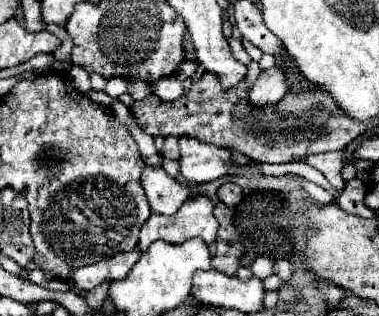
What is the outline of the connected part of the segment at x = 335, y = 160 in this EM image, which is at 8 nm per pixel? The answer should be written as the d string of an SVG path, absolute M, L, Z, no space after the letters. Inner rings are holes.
M321 153L310 155L310 157L294 157L294 162L310 163L312 167L316 167L320 173L324 173L324 177L330 181L330 185L338 191L344 189L344 179L340 177L340 169L342 169L342 161L344 161L344 153Z

